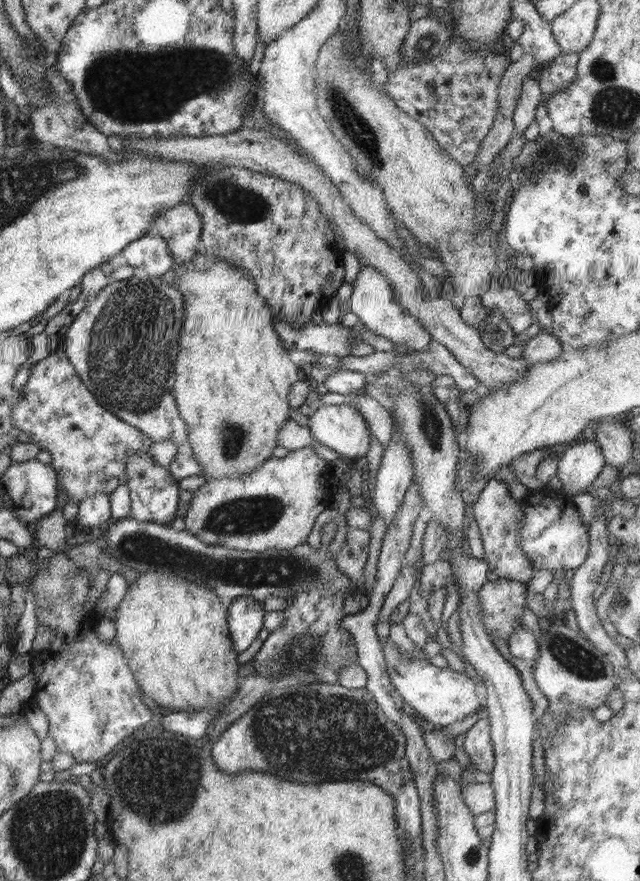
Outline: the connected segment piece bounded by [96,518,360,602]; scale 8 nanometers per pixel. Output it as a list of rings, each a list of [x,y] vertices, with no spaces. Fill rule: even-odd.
[[[130,518],[112,520],[96,531],[96,535],[106,542],[104,552],[122,564],[141,573],[154,571],[177,574],[213,590],[218,598],[228,602],[240,596],[252,597],[257,601],[266,600],[268,596],[287,598],[312,589],[342,591],[345,596],[360,590],[358,584],[354,584],[346,574],[337,569],[334,556],[328,554],[328,544],[336,535],[337,529],[334,522],[322,527],[320,548],[312,548],[306,542],[292,550],[268,549],[257,553],[202,542],[181,526],[170,527]]]

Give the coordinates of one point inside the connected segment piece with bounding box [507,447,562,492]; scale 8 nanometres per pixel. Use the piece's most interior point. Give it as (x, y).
(524, 467)

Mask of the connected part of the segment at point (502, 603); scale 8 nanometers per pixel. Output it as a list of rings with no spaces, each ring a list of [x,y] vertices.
[[[498,577],[494,581],[487,581],[477,592],[482,605],[482,622],[484,630],[489,634],[489,639],[496,643],[497,640],[508,640],[509,636],[518,628],[522,628],[521,616],[527,607],[526,595],[529,593],[526,582]]]

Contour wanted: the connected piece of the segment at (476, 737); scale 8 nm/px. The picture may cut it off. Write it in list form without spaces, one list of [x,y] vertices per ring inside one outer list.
[[[487,718],[478,720],[464,736],[463,746],[470,761],[482,772],[490,773],[495,765],[495,755]]]

